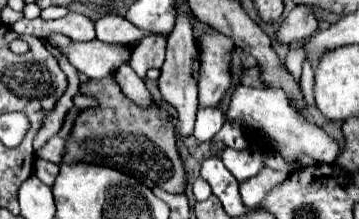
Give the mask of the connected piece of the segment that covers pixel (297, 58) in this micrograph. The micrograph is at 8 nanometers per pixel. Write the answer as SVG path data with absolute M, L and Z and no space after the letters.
M302 48L291 49L286 55L285 64L291 74L294 74L294 77L298 82L300 82L300 76L302 74L302 65L306 60L306 53Z

